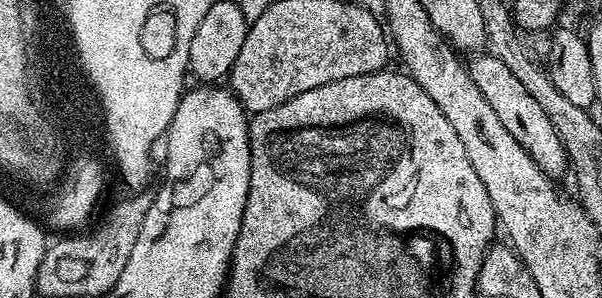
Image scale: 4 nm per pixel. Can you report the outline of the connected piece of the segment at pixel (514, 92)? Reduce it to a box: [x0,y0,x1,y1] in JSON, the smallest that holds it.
[467,54,567,178]

